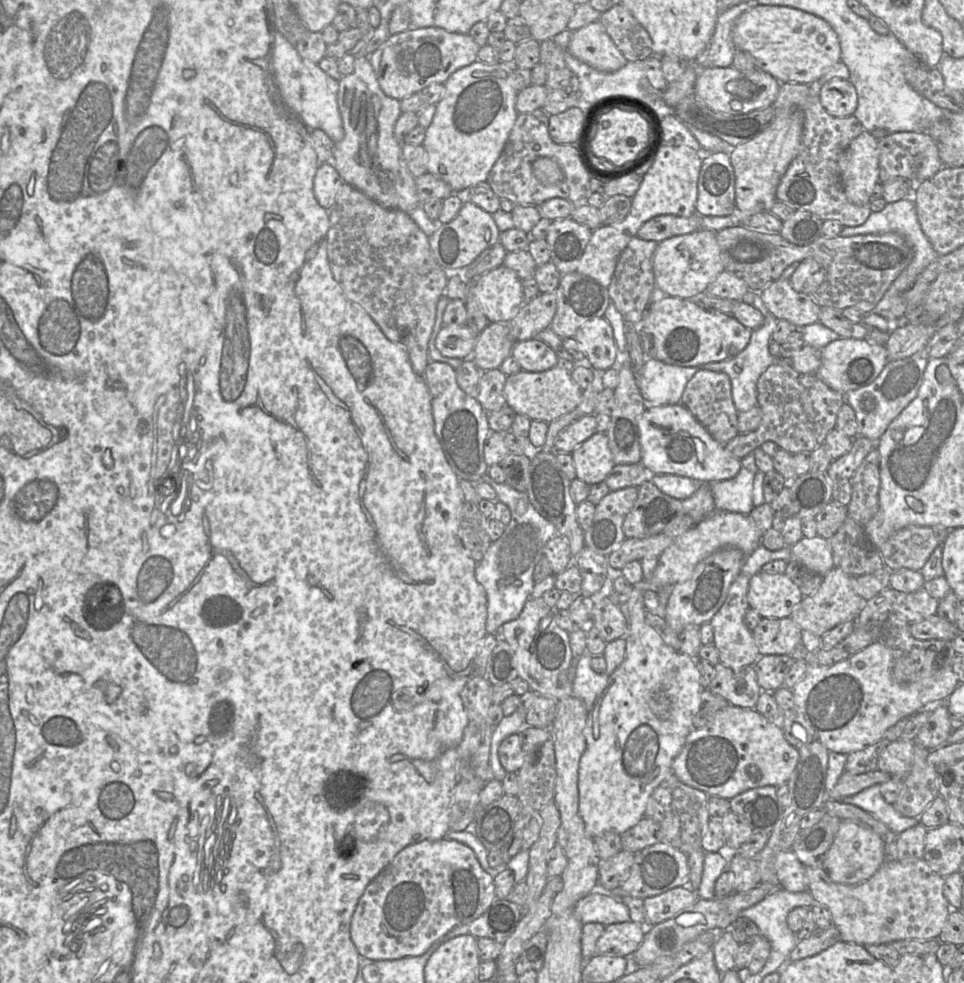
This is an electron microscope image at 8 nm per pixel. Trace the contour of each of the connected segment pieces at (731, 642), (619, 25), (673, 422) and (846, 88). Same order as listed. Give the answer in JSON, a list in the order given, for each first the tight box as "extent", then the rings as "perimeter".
[{"extent":[710,573,760,670],"perimeter":[[[743,573],[737,576],[729,588],[725,602],[710,621],[714,635],[714,646],[719,652],[719,661],[733,670],[753,666],[760,657],[752,631],[744,623],[745,614],[750,608],[747,595],[751,577]]]},{"extent":[599,4,653,62],"perimeter":[[[623,4],[603,12],[599,21],[628,62],[644,61],[653,55],[649,33]]]},{"extent":[638,403,742,484],"perimeter":[[[681,403],[648,407],[639,418],[638,428],[641,445],[641,464],[650,475],[674,474],[689,477],[700,484],[710,484],[732,479],[742,468],[741,459],[728,453],[725,446],[717,442]]]},{"extent":[818,78,858,118],"perimeter":[[[833,78],[818,84],[820,103],[828,114],[837,118],[853,115],[857,108],[858,96],[849,80]]]}]

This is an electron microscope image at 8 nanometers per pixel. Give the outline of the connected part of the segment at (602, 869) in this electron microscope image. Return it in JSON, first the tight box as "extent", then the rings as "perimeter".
{"extent":[598,850,635,891],"perimeter":[[[621,850],[618,854],[599,862],[598,883],[607,891],[614,891],[627,880],[635,853]]]}

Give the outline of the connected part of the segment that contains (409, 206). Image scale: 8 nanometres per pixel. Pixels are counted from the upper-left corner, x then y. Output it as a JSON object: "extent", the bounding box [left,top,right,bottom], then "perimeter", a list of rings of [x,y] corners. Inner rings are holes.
{"extent":[333,56,422,213],"perimeter":[[[369,56],[356,57],[353,72],[339,80],[337,102],[345,134],[340,142],[334,144],[333,157],[345,183],[386,208],[410,213],[422,203],[416,189],[416,178],[404,164],[402,143],[394,135],[395,124],[402,113],[400,101],[382,91]]]}

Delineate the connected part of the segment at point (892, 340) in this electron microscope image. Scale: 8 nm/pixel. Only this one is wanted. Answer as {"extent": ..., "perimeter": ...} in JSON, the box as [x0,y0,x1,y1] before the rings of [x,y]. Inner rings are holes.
{"extent":[885,323,935,363],"perimeter":[[[900,323],[895,326],[885,344],[887,363],[922,351],[935,332],[934,325]]]}

